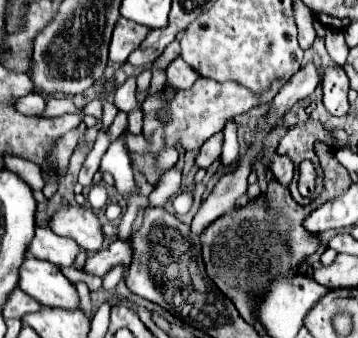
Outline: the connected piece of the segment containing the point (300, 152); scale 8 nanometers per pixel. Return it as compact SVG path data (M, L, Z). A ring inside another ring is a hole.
M308 122L308 124L298 124L298 126L290 128L286 132L286 136L282 138L280 146L278 146L278 152L280 154L288 154L292 158L292 162L294 163L294 176L289 190L292 198L302 206L309 204L322 192L322 169L320 168L318 160L316 160L316 154L314 154L314 142L316 140L326 142L326 144L334 144L334 140L330 138L330 132L326 128L322 128L318 122ZM302 160L310 160L314 164L316 172L318 172L314 196L306 200L306 203L305 198L300 196L297 188L299 165Z

